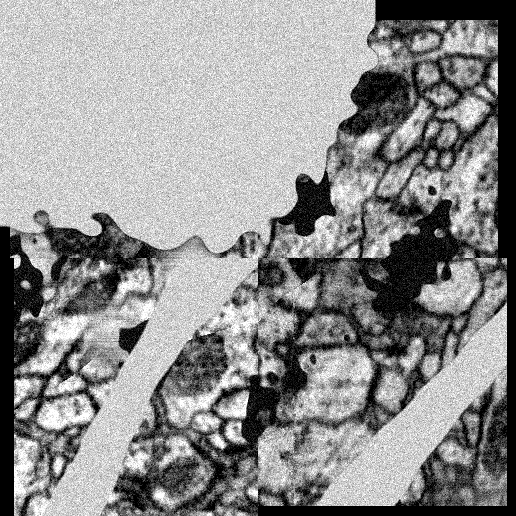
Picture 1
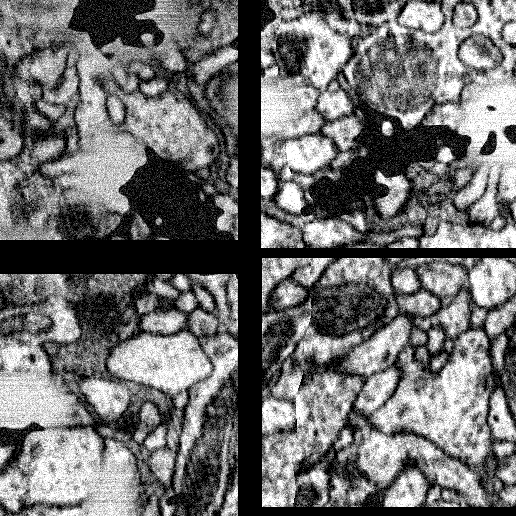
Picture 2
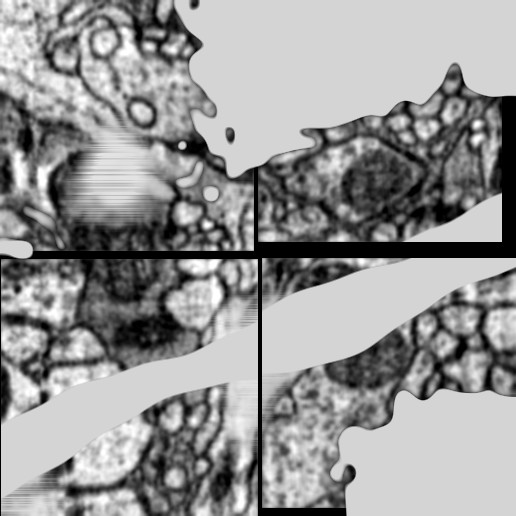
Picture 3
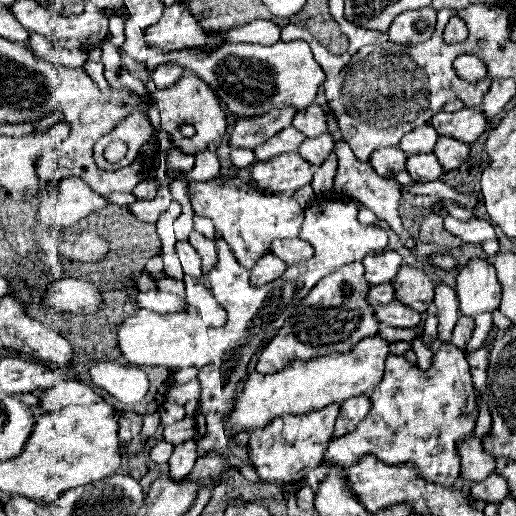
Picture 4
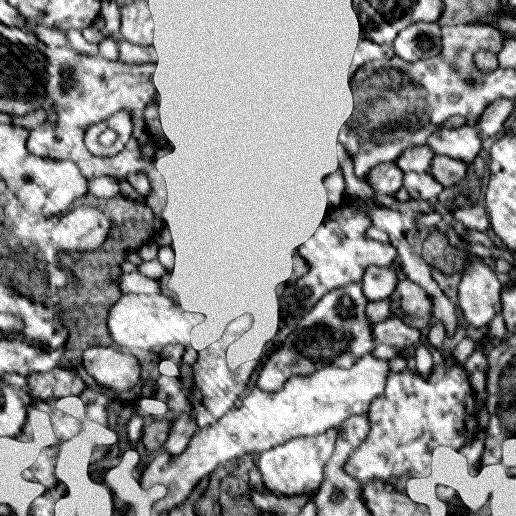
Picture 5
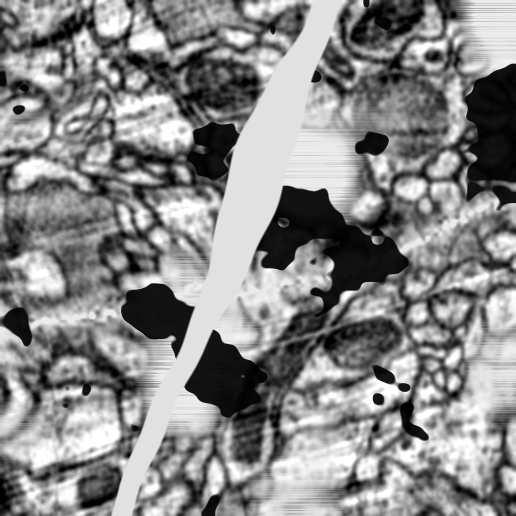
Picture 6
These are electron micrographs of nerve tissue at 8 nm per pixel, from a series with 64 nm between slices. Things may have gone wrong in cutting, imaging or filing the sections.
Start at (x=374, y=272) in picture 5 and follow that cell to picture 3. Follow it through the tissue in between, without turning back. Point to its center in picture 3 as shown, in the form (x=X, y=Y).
(x=385, y=233)

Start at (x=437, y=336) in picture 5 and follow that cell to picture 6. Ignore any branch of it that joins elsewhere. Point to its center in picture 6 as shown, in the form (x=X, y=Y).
(x=452, y=361)

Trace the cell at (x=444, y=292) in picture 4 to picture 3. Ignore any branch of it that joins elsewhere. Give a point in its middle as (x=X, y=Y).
(x=470, y=370)

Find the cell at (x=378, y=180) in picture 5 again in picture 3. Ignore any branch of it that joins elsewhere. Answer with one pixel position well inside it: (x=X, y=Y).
(x=399, y=122)

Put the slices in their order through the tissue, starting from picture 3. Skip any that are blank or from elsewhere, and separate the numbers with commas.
3, 1, 2, 6, 4, 5

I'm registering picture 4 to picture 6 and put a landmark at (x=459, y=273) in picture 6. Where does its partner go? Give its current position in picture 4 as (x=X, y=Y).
(x=430, y=255)

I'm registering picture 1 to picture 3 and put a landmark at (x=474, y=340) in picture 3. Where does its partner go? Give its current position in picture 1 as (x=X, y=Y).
(x=481, y=92)

